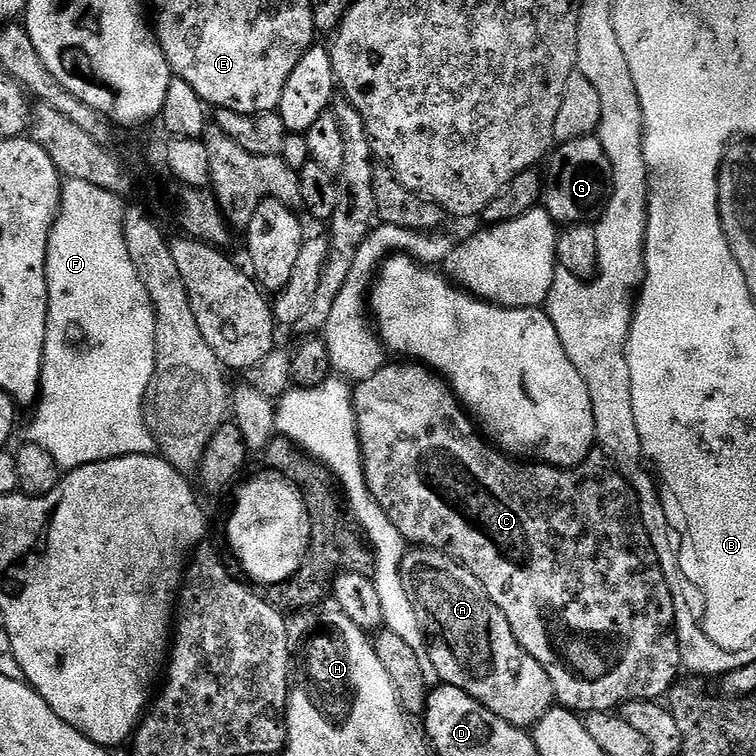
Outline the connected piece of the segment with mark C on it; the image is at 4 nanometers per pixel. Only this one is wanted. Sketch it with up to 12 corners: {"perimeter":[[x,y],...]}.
{"perimeter":[[445,377],[354,403],[405,541],[479,578],[577,714],[667,697],[628,477],[521,462]]}

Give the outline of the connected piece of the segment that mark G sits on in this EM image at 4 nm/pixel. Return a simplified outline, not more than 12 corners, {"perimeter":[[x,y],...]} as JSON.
{"perimeter":[[599,138],[551,153],[542,204],[560,226],[599,221],[612,163]]}

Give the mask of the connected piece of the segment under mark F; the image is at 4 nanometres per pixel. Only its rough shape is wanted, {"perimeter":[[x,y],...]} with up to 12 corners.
{"perimeter":[[69,179],[48,245],[62,470],[157,451],[156,308],[126,204]]}

